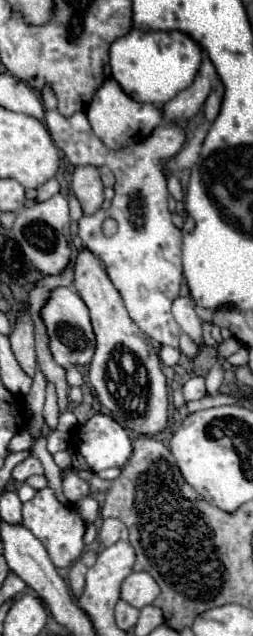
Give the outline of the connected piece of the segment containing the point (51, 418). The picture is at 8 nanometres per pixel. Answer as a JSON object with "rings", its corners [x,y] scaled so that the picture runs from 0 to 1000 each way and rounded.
{"rings":[[[194,599],[186,602],[186,631],[178,631],[178,662],[202,675],[217,675],[225,668],[225,656],[233,656],[233,646],[225,646],[225,618],[217,618],[217,605]]]}

